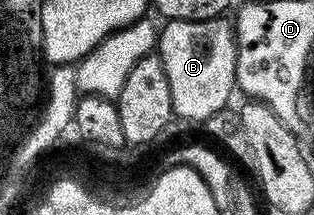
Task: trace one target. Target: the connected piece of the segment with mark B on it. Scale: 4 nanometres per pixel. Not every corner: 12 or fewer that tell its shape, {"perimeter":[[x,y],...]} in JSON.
{"perimeter":[[223,17],[173,18],[158,34],[177,119],[204,124],[236,85]]}

